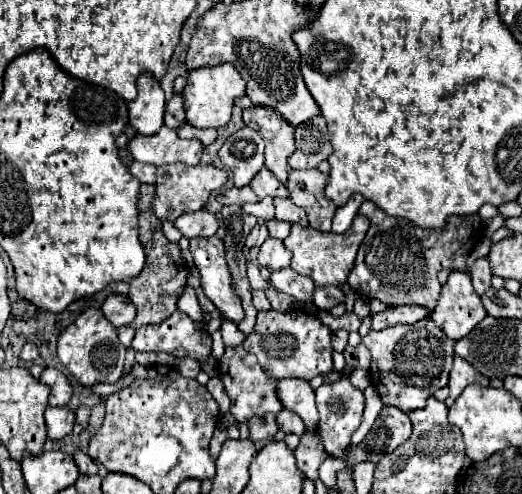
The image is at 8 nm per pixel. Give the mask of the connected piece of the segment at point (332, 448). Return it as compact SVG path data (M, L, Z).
M340 378L334 384L322 384L316 390L316 404L318 404L318 412L320 412L318 434L324 442L326 452L332 458L346 460L346 448L350 446L350 436L360 426L362 414L364 414L364 394L362 394L362 390L354 388L348 378Z

